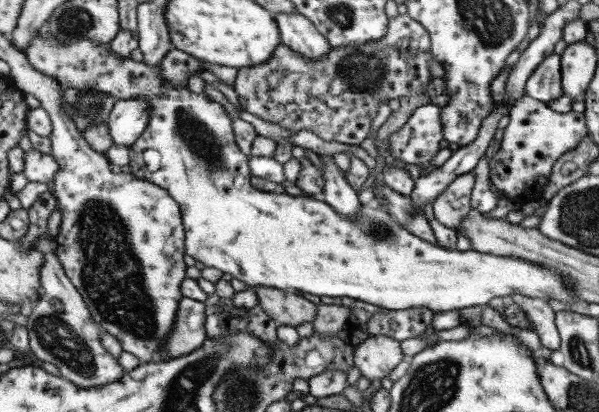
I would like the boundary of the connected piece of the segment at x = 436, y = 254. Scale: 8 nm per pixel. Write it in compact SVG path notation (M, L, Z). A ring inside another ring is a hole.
M43 29L32 35L26 53L35 68L55 76L62 87L109 93L117 102L121 99L145 99L149 103L149 107L153 109L151 120L144 135L131 146L131 171L138 178L167 189L177 200L186 227L186 253L205 266L229 273L251 288L261 286L282 290L297 289L318 297L351 297L393 310L415 307L431 308L434 312L458 310L474 305L483 306L491 297L503 297L511 293L543 299L547 303L555 299L571 305L580 300L571 290L571 278L559 275L557 270L511 256L497 256L475 250L447 250L412 234L391 213L383 211L374 202L361 205L361 213L353 221L341 215L323 198L256 189L252 185L250 156L239 148L233 120L227 114L225 106L211 100L207 94L189 91L187 86L175 88L175 84L163 80L160 64L151 66L145 60L120 57L112 51L110 45L98 45L90 39L64 45L53 34L43 34ZM149 149L155 149L161 155L156 171L151 171L145 161L145 151Z

